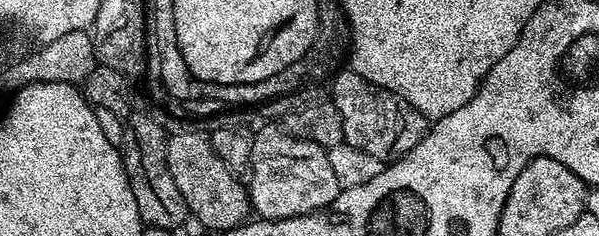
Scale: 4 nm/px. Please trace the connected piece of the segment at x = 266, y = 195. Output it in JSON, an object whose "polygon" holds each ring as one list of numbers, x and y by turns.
{"polygon":[[267,124,259,133,256,131,251,141,249,177,254,215,265,220,284,220,330,208,341,189,327,154,328,149,293,137,279,126]]}

